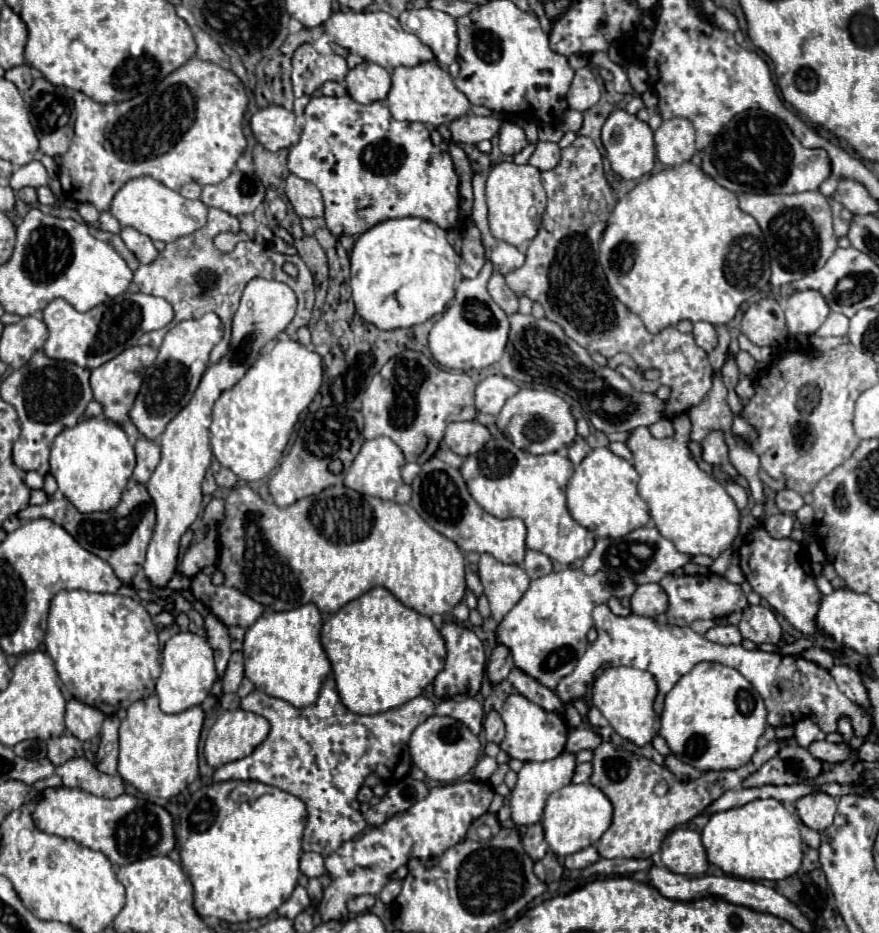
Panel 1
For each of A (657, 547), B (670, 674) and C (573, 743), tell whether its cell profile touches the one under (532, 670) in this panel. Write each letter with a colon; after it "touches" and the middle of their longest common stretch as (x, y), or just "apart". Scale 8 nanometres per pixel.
A: touches (608, 570)
B: touches (574, 667)
C: apart

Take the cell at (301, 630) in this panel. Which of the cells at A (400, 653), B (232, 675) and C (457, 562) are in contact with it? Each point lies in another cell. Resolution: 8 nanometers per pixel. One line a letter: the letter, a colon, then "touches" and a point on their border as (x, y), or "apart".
A: touches (323, 648)
B: touches (243, 664)
C: touches (298, 606)

